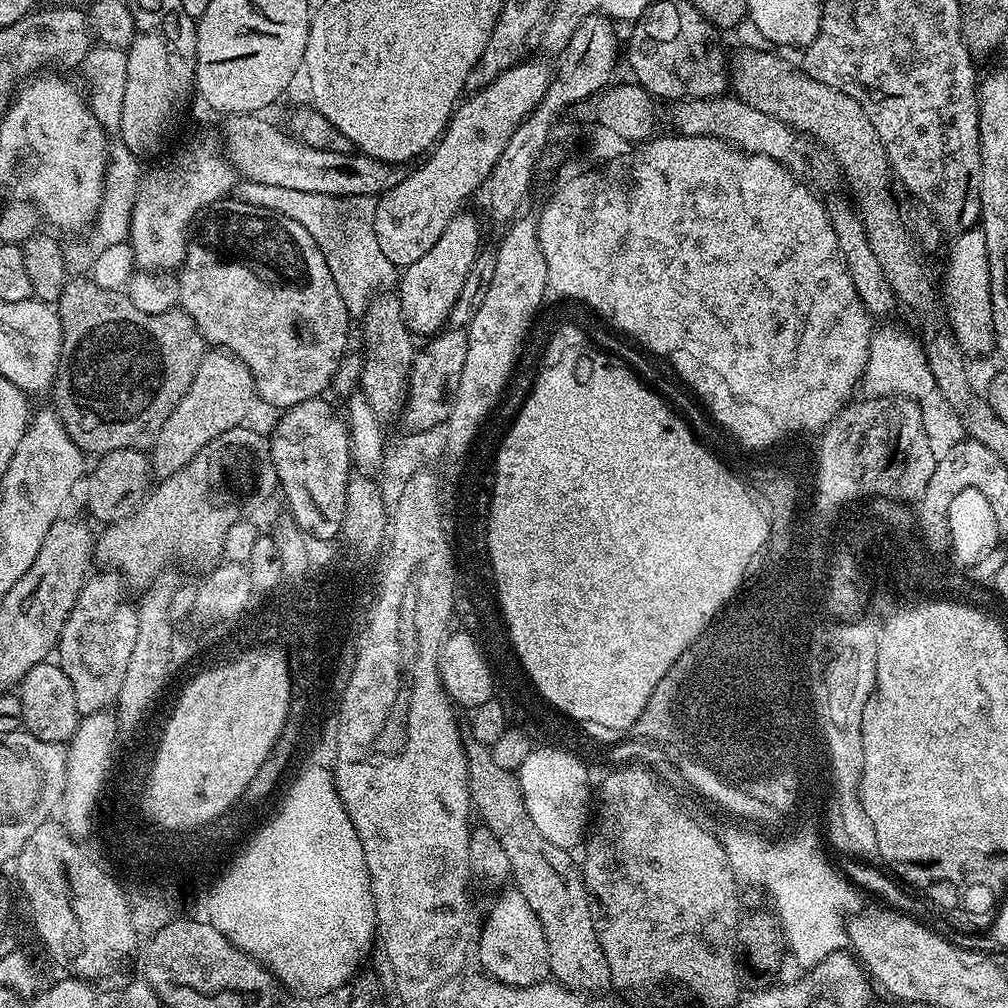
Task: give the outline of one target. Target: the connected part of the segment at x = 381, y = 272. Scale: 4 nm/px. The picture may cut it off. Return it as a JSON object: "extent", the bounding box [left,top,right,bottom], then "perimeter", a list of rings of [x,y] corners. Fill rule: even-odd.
{"extent":[234,179,398,317],"perimeter":[[[241,179],[234,188],[235,199],[250,206],[269,208],[279,216],[298,222],[314,238],[330,266],[330,274],[340,291],[340,299],[348,310],[349,317],[363,317],[368,304],[388,283],[395,281],[398,269],[382,254],[382,246],[376,241],[376,231],[371,223],[364,220],[365,197],[327,196],[317,192],[286,190],[286,186],[266,186],[266,182],[254,182]]]}

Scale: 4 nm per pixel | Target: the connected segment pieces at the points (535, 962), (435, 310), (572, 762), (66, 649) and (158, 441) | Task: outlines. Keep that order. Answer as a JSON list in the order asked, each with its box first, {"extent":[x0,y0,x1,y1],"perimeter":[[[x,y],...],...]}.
[{"extent":[480,890,549,986],"perimeter":[[[509,890],[493,902],[480,932],[480,964],[493,980],[514,986],[530,986],[549,979],[546,934],[542,934],[542,922],[526,906],[526,898],[520,892]]]},{"extent":[398,214,482,338],"perimeter":[[[457,214],[450,226],[446,226],[442,238],[438,238],[438,242],[434,242],[434,246],[418,258],[418,262],[403,269],[399,277],[398,299],[402,322],[413,337],[428,338],[445,327],[454,302],[458,302],[458,294],[462,294],[462,286],[476,261],[476,255],[482,251],[480,224],[474,217],[464,215]]]},{"extent":[518,748,590,850],"perimeter":[[[537,748],[532,750],[522,762],[518,775],[522,794],[526,802],[526,810],[542,833],[546,842],[554,842],[554,846],[576,850],[583,845],[586,839],[586,829],[590,824],[590,800],[588,804],[588,768],[571,751],[562,748]]]},{"extent":[58,574,139,717],"perimeter":[[[116,574],[108,575],[112,576],[96,576],[85,588],[83,585],[79,589],[76,604],[70,615],[64,619],[58,641],[58,652],[60,648],[58,663],[66,674],[66,678],[70,678],[70,686],[74,686],[74,703],[78,706],[81,717],[93,716],[115,705],[118,694],[122,690],[122,677],[126,674],[126,662],[130,662],[130,653],[134,651],[134,642],[138,638],[139,611],[133,605],[131,608],[124,601],[125,585],[121,577]]]},{"extent":[150,350,254,478],"perimeter":[[[223,350],[205,351],[190,390],[174,406],[170,418],[152,441],[150,468],[157,477],[165,478],[182,470],[212,440],[237,427],[248,412],[248,403],[254,400],[253,378],[248,369],[234,356]]]}]

